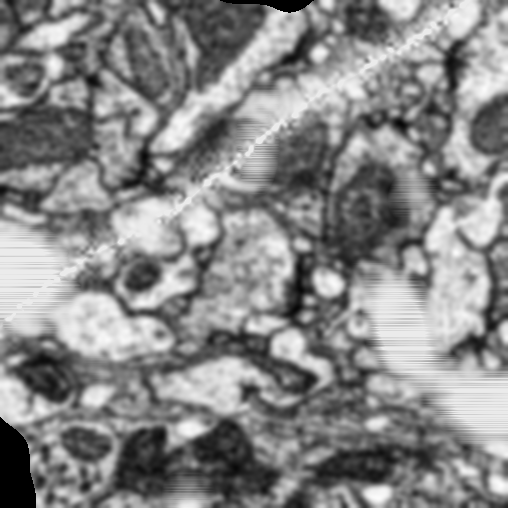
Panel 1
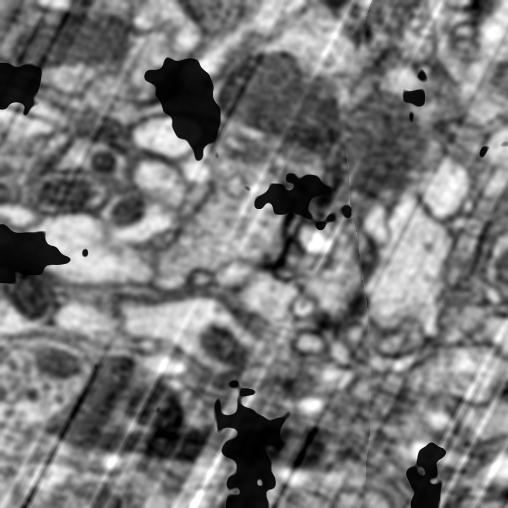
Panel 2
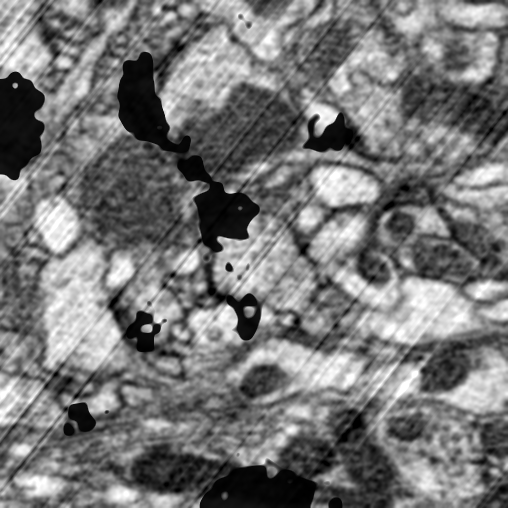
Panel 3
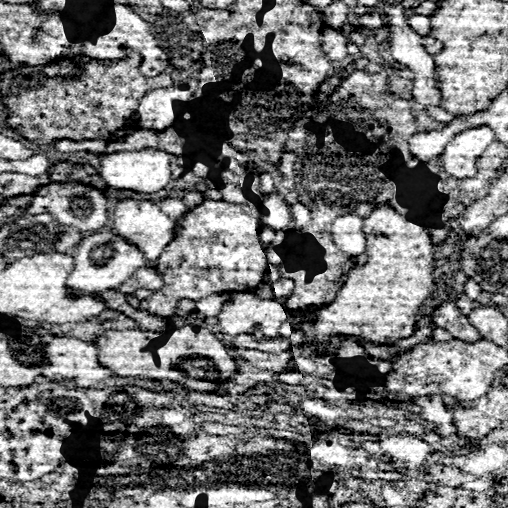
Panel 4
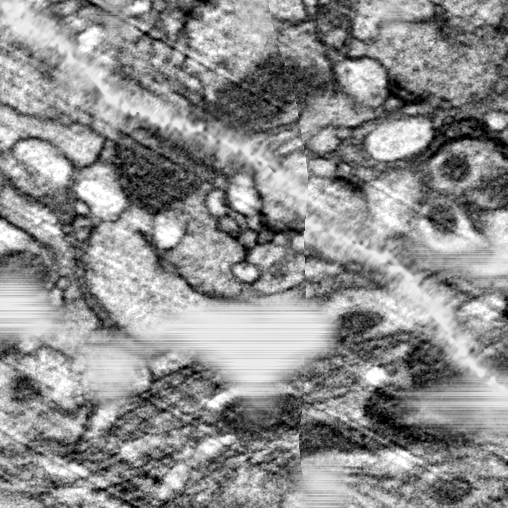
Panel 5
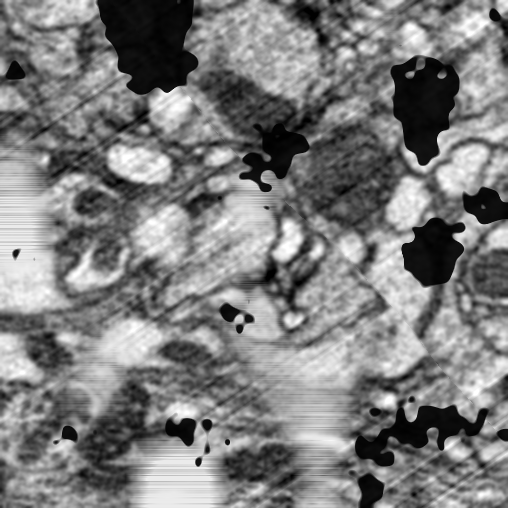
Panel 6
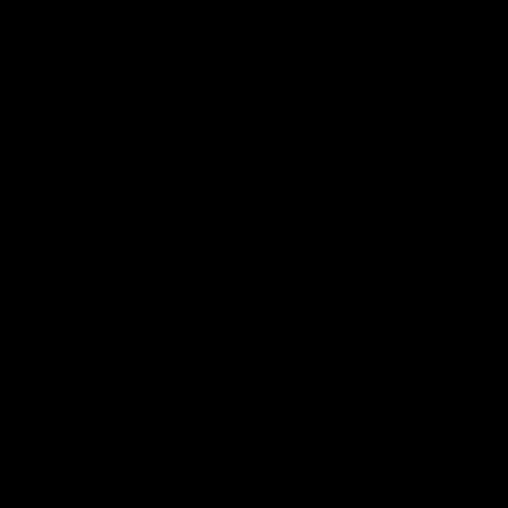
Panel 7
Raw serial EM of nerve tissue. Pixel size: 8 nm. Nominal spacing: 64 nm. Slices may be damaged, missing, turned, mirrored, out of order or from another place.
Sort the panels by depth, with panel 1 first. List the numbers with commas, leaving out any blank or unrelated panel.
1, 2, 3, 4, 5, 6

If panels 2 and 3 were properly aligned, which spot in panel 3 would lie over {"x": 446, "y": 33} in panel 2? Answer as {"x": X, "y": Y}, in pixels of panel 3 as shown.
{"x": 84, "y": 68}

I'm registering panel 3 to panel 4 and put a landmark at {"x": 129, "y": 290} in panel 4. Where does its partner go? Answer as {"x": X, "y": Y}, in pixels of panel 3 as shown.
{"x": 345, "y": 308}

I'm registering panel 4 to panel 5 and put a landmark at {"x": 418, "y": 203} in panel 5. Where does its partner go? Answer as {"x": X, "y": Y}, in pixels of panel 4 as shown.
{"x": 124, "y": 239}

